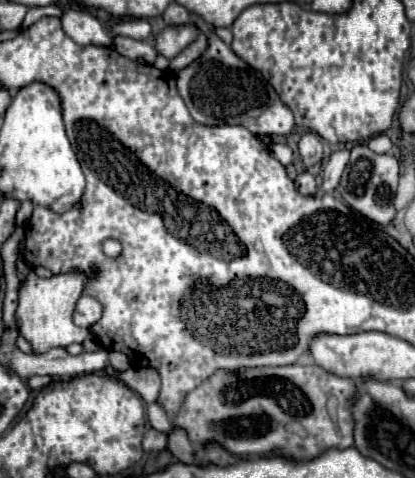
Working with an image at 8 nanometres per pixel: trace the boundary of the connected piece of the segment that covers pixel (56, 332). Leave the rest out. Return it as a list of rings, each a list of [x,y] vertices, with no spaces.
[[[33,271],[27,275],[19,289],[19,307],[17,307],[17,329],[31,343],[35,353],[47,353],[53,347],[67,347],[73,343],[83,343],[90,334],[88,329],[80,328],[73,323],[71,315],[77,299],[81,297],[85,285],[85,275],[81,273],[65,273],[53,275],[51,279],[43,279]]]

